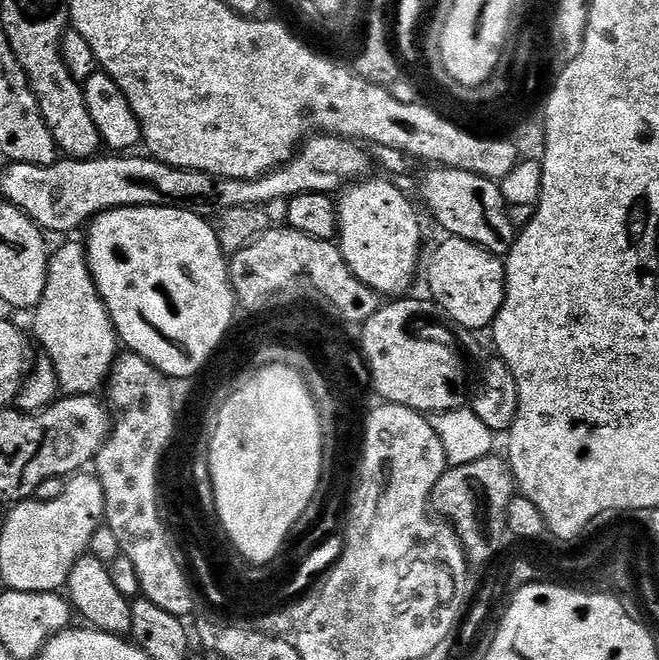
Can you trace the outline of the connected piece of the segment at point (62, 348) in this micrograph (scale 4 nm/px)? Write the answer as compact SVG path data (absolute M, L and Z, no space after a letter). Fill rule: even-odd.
M83 243L64 244L57 252L55 249L49 255L46 290L40 305L34 310L34 316L35 343L44 347L61 393L64 396L91 396L99 393L105 387L112 363L116 361L122 345L120 337L116 335L114 322L96 289Z

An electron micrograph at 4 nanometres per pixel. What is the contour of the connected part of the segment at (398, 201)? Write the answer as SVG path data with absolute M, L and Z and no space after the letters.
M372 179L359 181L339 197L338 247L362 283L381 297L404 298L411 293L408 291L416 280L416 267L420 264L420 216L404 197L403 190L392 185L395 183L391 179Z

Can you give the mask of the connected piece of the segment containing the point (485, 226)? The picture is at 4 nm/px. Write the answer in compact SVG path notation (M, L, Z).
M429 167L420 184L420 196L432 216L448 231L449 237L474 242L487 252L504 258L514 246L518 229L510 222L509 205L504 200L499 183L466 170Z

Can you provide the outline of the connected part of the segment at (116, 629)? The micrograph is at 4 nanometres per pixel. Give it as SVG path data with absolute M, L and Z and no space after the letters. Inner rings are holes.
M93 554L81 556L80 561L70 570L70 578L66 585L70 602L85 625L97 628L100 632L114 634L125 638L131 637L130 600L135 599L140 593L138 574L130 558L119 555L110 565L99 560Z

